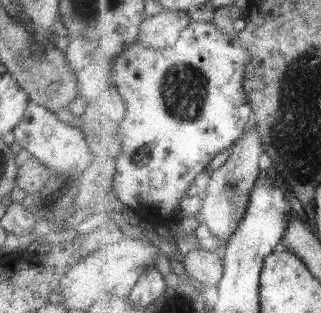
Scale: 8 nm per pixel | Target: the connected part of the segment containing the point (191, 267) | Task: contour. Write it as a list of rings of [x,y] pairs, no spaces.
[[[204,248],[194,249],[189,256],[185,256],[183,265],[185,275],[213,286],[220,285],[226,273],[224,256]]]

